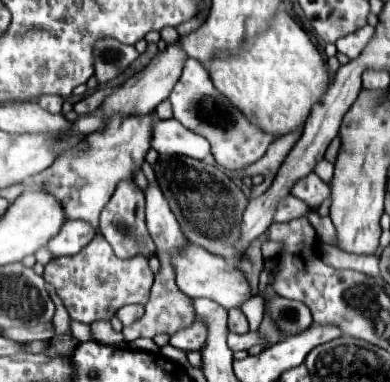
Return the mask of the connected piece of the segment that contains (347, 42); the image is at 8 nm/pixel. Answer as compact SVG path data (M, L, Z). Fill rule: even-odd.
M364 25L364 29L358 29L356 33L350 33L348 37L340 37L340 41L336 41L336 47L340 53L348 55L350 59L356 59L372 35L374 35L374 27Z

